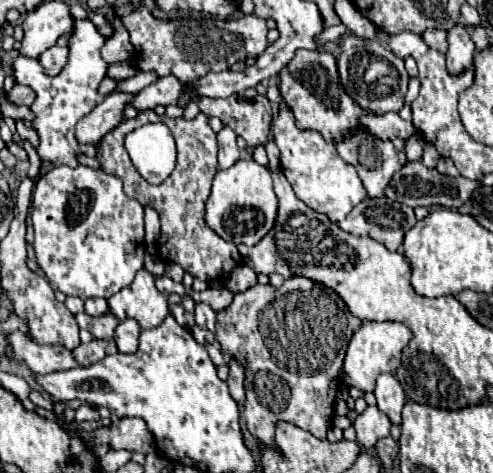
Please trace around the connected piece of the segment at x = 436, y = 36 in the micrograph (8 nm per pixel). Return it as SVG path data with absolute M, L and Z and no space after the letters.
M426 29L424 35L422 35L422 39L424 39L432 49L436 49L436 51L440 51L440 53L446 53L446 49L448 49L446 31L442 31L442 29Z

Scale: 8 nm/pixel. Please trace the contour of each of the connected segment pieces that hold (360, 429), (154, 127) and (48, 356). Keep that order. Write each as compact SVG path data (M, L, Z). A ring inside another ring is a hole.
M366 407L362 415L354 419L354 429L356 429L356 441L372 449L378 439L384 439L390 435L390 419L386 413L382 413L378 407Z
M164 123L144 125L126 135L124 143L136 171L152 185L160 185L176 167L176 143Z
M20 331L12 333L8 337L8 343L10 343L14 359L24 361L30 367L30 371L34 371L34 373L46 375L52 371L80 367L80 363L74 359L72 351L64 349L64 345L40 345L36 341L30 341Z

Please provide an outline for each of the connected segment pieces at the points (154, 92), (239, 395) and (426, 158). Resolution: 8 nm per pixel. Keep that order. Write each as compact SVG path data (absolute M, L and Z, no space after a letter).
M162 77L156 83L142 89L134 97L132 105L138 109L154 109L156 105L166 107L166 105L180 101L180 89L184 89L184 85L180 85L180 81L176 81L176 77Z
M236 357L230 359L230 377L228 377L226 383L230 387L234 401L242 403L244 401L244 365Z
M426 143L424 145L424 155L422 155L422 163L426 165L426 167L436 167L436 163L438 163L438 159L440 159L440 155L438 155L438 151L430 145L430 143Z

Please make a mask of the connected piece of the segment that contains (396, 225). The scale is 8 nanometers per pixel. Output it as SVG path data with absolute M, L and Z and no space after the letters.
M386 197L364 199L356 205L338 227L356 237L372 237L380 241L390 251L396 251L402 245L404 233L416 223L414 211L408 205L388 203Z

